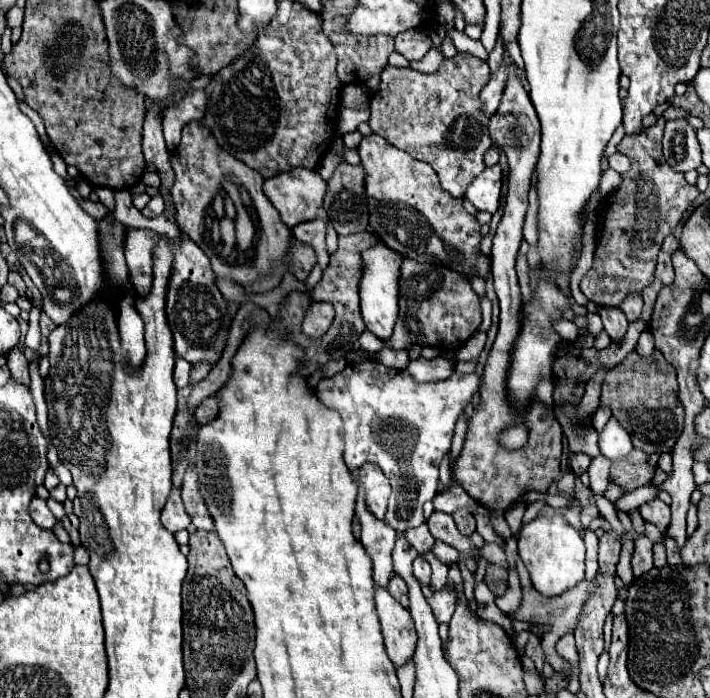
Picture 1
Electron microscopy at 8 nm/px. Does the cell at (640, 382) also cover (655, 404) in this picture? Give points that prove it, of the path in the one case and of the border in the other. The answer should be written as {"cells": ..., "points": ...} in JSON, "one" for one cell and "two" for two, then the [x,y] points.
{"cells":"one","points":[[643,397]]}

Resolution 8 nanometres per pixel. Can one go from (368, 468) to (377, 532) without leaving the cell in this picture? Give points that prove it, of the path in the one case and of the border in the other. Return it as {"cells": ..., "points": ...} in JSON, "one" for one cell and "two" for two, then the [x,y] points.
{"cells":"two","points":[[358,470],[362,481],[363,491],[365,492],[366,508],[369,508],[369,511],[375,517],[377,517],[377,519],[385,520]]}

